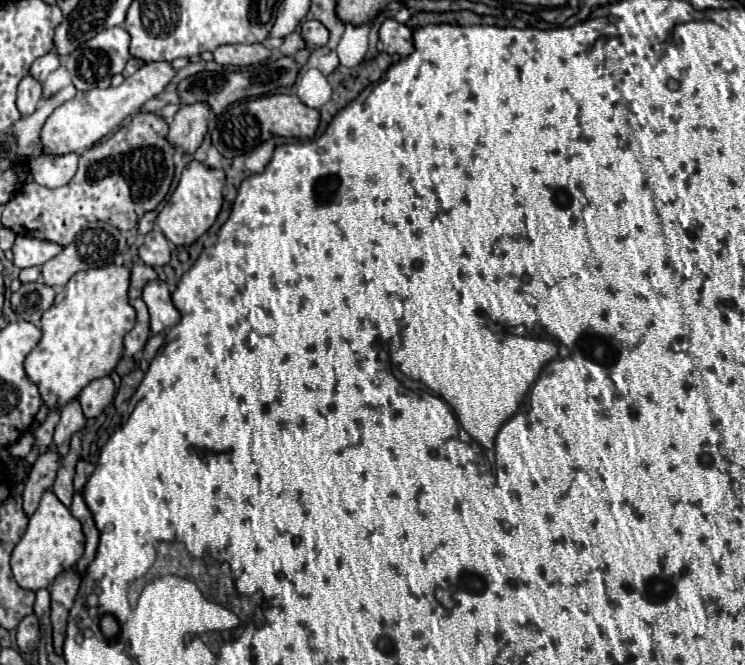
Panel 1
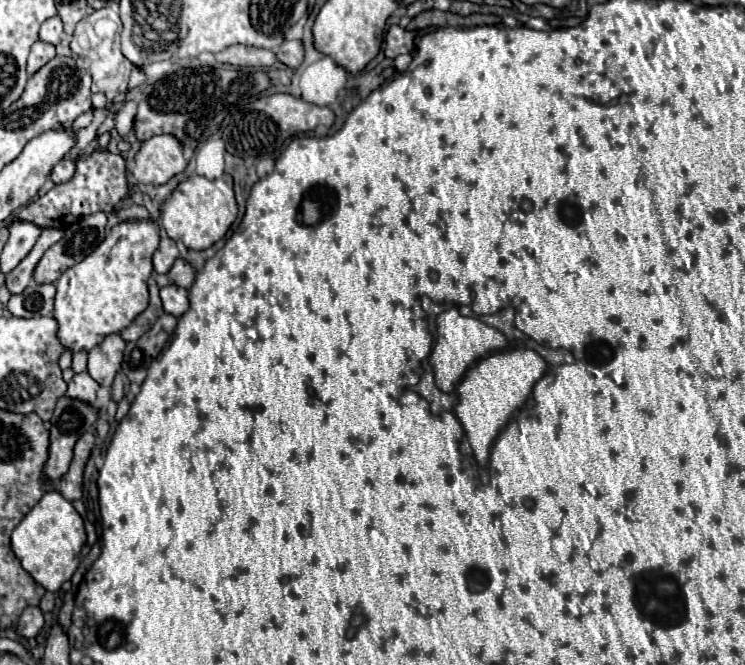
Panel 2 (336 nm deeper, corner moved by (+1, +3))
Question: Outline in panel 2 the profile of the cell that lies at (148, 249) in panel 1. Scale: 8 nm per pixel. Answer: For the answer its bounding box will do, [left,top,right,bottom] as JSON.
[154,237,178,273]

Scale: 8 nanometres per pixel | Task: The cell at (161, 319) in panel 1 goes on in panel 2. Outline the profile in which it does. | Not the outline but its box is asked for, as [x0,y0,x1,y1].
[160,285,190,317]

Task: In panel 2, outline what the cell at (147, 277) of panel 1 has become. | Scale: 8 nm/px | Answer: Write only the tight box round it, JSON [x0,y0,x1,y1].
[154,259,196,289]

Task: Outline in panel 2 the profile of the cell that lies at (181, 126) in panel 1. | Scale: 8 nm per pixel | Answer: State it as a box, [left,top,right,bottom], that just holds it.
[132,135,186,185]

